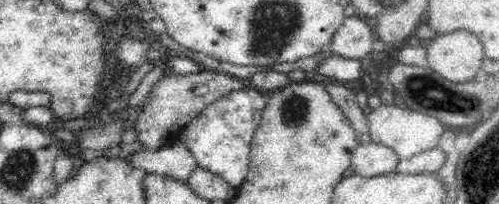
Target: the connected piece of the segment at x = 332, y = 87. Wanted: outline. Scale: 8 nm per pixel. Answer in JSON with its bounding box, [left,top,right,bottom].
[323,84,371,145]

